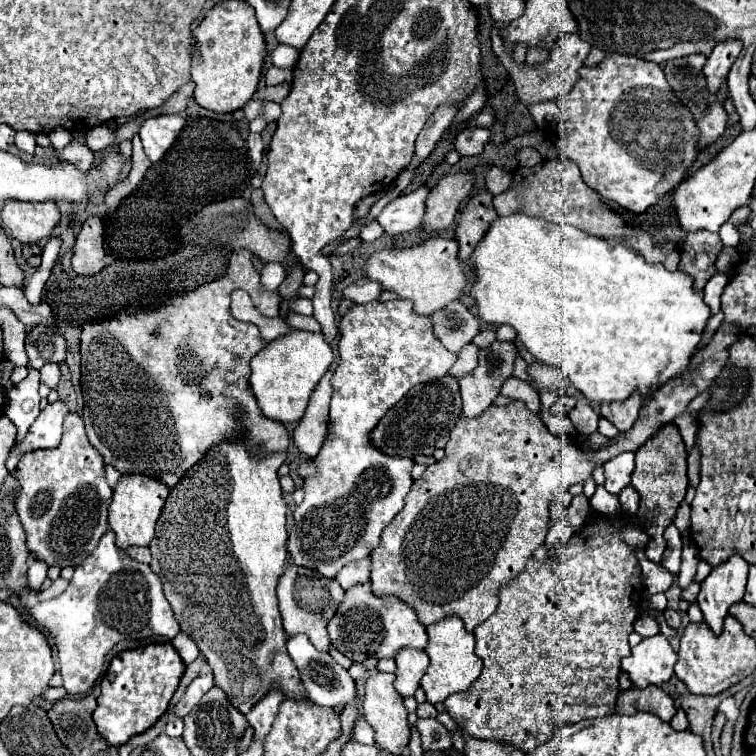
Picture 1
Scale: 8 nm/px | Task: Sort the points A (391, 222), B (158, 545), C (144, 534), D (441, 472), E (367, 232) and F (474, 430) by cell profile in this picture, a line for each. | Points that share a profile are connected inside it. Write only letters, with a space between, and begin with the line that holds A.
A
B
C
D F
E

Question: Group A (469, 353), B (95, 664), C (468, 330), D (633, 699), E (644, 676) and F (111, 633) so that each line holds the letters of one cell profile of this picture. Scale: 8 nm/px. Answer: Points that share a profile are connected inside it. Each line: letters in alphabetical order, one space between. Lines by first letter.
A
B F
C
D
E

